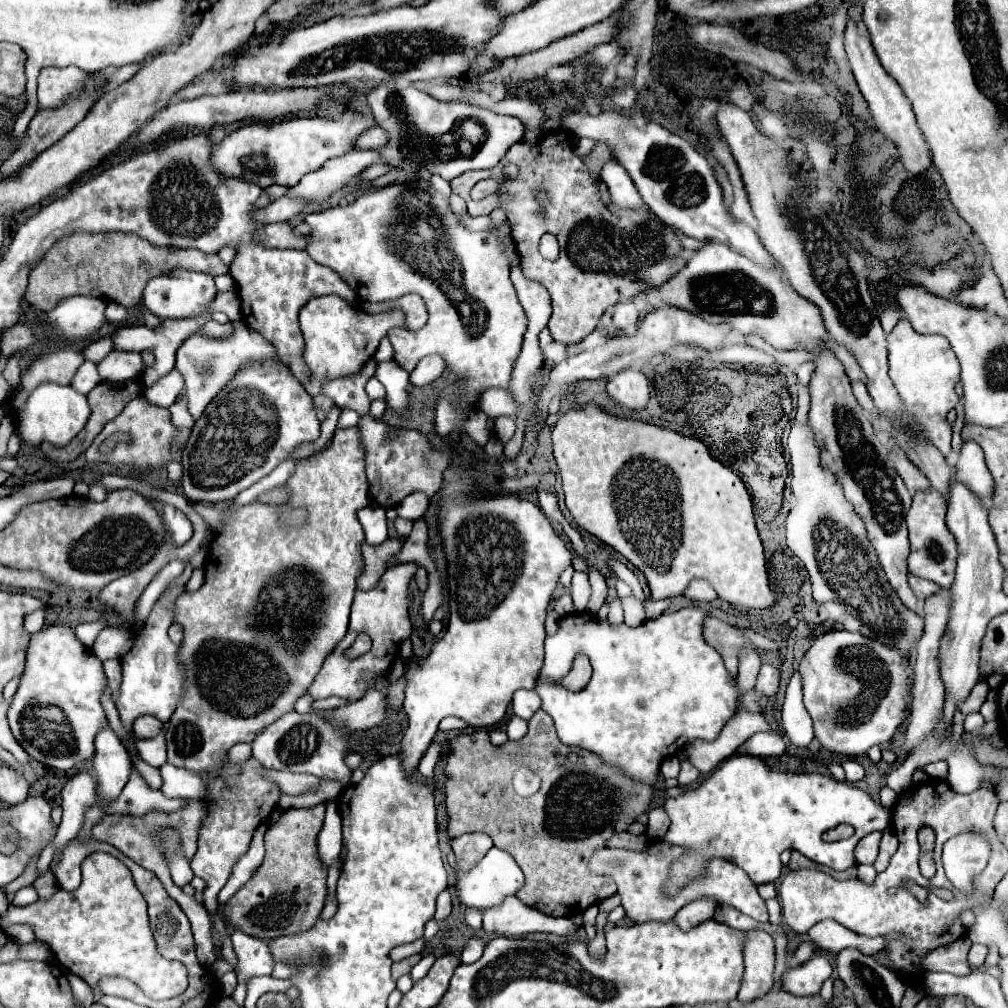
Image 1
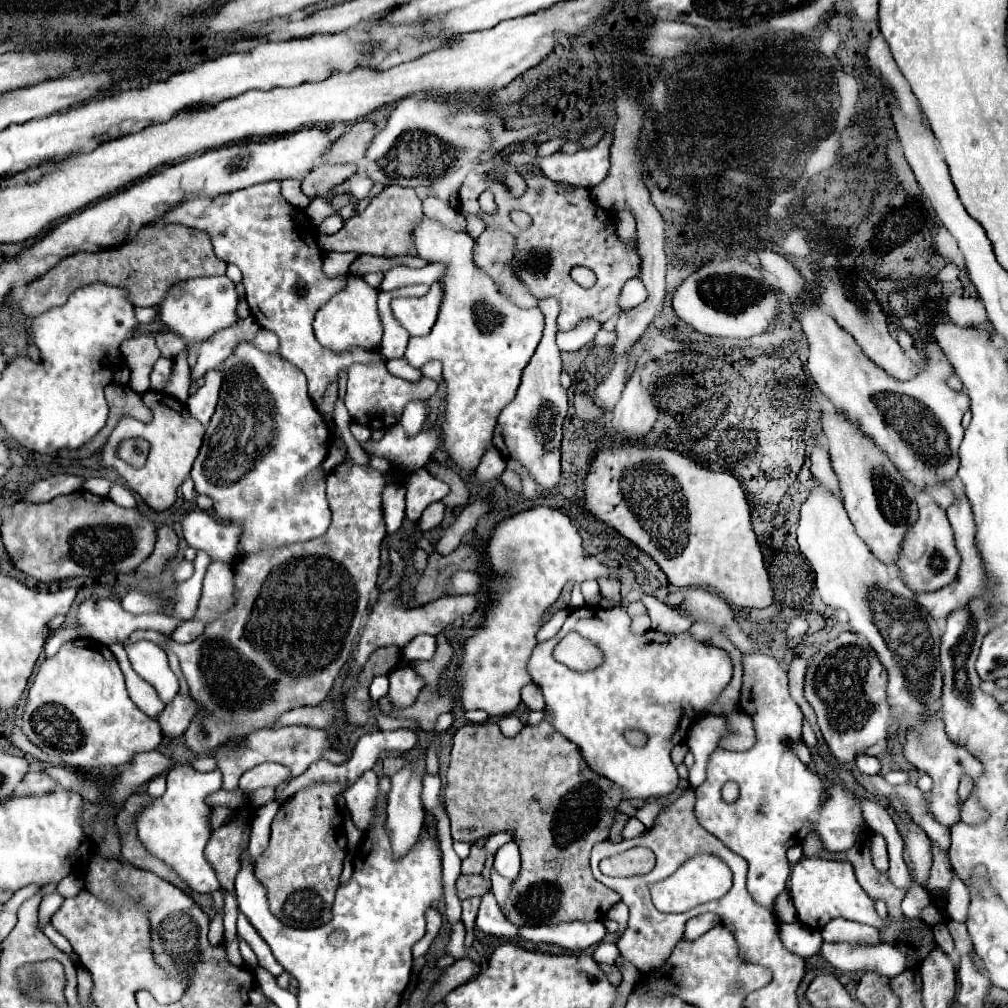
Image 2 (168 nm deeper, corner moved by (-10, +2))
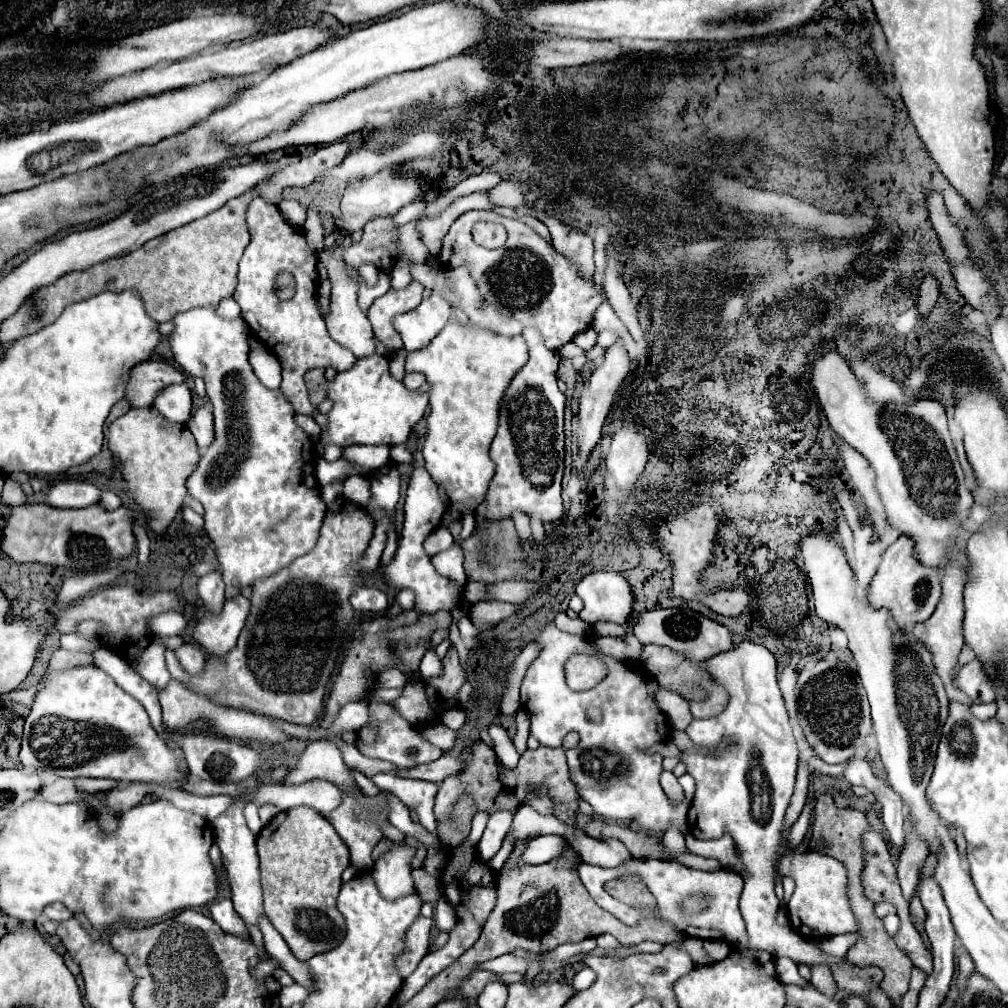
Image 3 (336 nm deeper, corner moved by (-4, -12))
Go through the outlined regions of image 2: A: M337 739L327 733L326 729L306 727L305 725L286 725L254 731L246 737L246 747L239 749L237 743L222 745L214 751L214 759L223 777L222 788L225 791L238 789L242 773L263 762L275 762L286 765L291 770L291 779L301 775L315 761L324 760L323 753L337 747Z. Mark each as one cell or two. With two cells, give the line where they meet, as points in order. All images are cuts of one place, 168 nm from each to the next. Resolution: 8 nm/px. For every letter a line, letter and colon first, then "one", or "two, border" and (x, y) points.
A: one

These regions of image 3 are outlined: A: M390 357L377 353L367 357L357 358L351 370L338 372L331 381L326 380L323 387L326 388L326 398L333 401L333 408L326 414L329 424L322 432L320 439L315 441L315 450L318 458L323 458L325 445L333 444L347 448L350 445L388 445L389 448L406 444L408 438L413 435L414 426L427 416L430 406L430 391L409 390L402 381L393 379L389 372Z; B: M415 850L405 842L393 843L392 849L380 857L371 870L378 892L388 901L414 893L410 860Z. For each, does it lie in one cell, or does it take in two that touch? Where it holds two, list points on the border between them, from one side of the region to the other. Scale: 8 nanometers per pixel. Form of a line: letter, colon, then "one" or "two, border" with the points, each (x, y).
A: one
B: one

